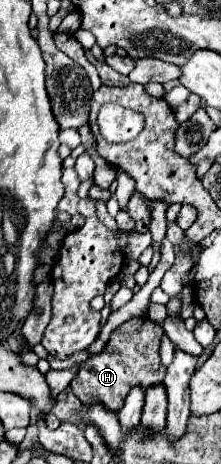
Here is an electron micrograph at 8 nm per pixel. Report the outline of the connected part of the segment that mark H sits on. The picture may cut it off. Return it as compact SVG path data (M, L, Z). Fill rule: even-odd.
M132 318L126 324L118 326L112 332L102 354L88 358L80 366L78 376L70 384L74 396L82 404L100 402L100 404L104 404L104 408L118 412L124 406L124 400L132 388L136 388L136 386L150 388L150 386L162 384L164 372L166 372L166 366L162 364L160 354L158 354L162 336L164 336L164 330L156 322L144 320L144 318Z

